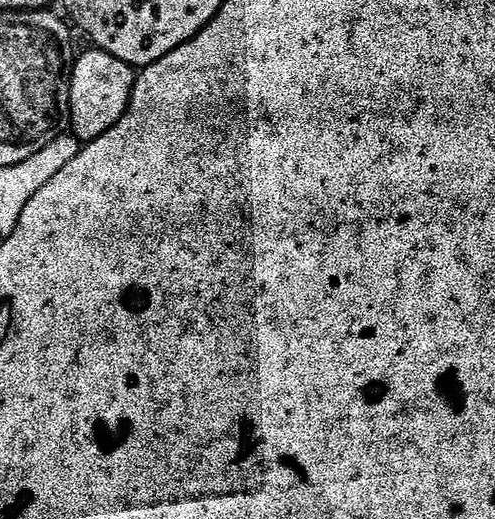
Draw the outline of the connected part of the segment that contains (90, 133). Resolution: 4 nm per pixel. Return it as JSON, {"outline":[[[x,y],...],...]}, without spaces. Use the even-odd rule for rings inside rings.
{"outline":[[[91,47],[74,61],[72,78],[70,79],[70,119],[69,127],[79,141],[89,142],[100,138],[126,113],[130,95],[134,89],[136,72],[131,65],[120,58]]]}

